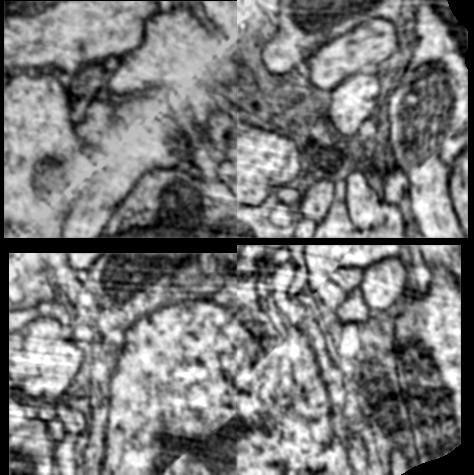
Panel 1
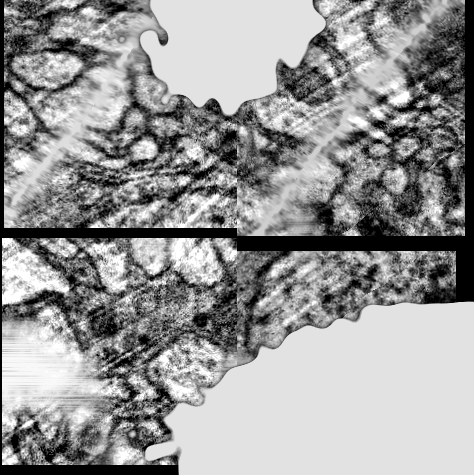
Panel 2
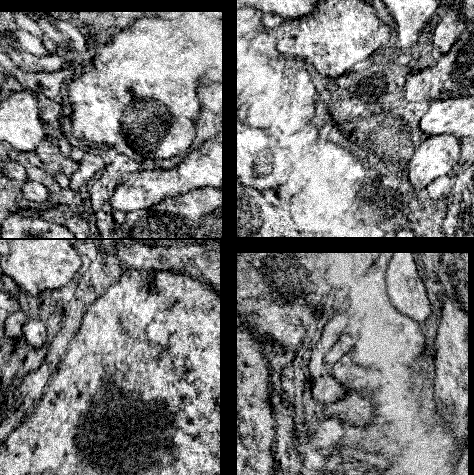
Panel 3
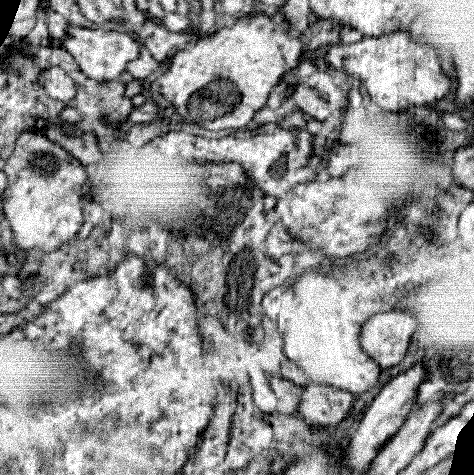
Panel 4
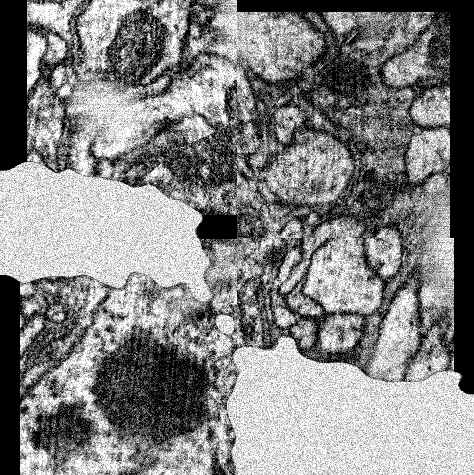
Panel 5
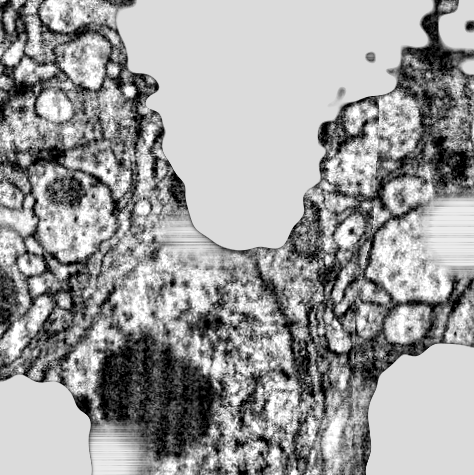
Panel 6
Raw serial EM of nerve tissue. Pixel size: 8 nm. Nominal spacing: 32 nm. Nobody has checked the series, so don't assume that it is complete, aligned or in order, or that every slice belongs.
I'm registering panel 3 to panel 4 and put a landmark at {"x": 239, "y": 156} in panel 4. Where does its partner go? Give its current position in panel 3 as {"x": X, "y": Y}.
{"x": 204, "y": 177}

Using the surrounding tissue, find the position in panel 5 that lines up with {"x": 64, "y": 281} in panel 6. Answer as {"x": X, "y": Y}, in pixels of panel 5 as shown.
{"x": 55, "y": 297}

